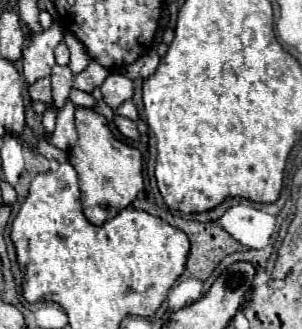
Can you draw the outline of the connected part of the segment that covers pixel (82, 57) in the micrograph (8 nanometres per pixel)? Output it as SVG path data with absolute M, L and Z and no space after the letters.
M64 31L64 43L66 43L68 49L70 49L70 65L68 65L68 67L72 69L72 73L84 71L86 65L90 63L90 57L88 57L88 53L84 51L82 43L80 43L70 31Z

